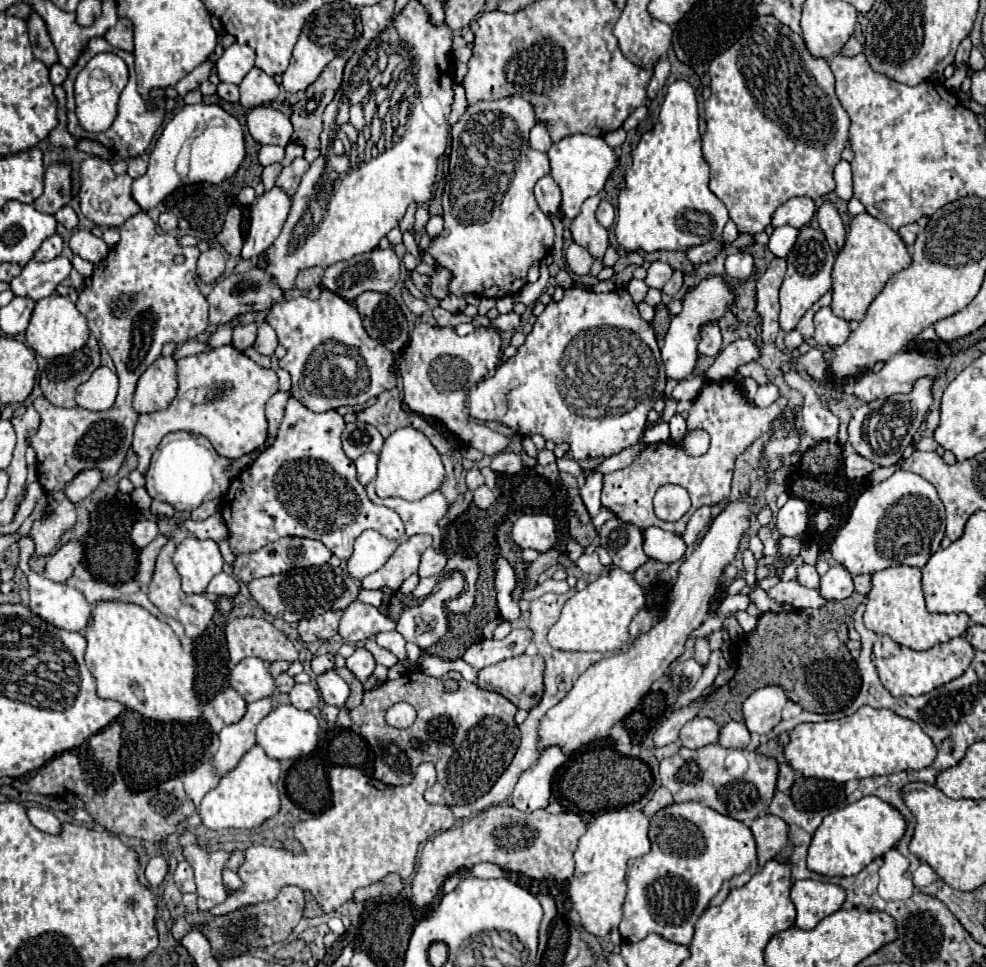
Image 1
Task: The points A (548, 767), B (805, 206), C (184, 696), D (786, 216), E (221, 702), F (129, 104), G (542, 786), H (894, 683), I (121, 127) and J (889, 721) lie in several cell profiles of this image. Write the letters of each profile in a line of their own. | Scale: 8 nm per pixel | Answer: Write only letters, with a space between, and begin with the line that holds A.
A G
B D
C
E
F I
H
J

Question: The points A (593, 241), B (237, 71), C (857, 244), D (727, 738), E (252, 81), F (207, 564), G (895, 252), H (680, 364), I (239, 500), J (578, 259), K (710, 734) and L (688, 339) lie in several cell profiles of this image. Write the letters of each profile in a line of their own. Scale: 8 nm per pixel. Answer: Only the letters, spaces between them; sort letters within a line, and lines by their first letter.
A
B
C G
D
E
F
H L
I
J
K

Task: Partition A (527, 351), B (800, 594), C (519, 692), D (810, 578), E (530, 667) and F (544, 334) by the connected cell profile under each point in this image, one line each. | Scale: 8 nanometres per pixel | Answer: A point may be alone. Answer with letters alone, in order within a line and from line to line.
A F
B
C E
D

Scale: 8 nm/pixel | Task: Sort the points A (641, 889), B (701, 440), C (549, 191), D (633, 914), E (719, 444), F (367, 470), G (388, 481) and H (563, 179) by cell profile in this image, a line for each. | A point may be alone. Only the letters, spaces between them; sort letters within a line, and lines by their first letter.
A D
B
C
E
F
G
H

